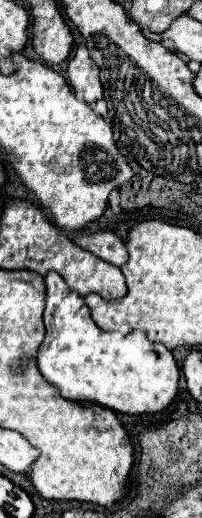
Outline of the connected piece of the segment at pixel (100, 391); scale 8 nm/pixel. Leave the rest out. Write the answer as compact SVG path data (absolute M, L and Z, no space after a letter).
M50 271L46 283L46 337L38 349L38 369L64 399L100 403L120 413L156 413L166 409L178 389L178 365L172 353L148 339L146 331L114 333L96 327L88 305L76 291L66 287L66 281Z

